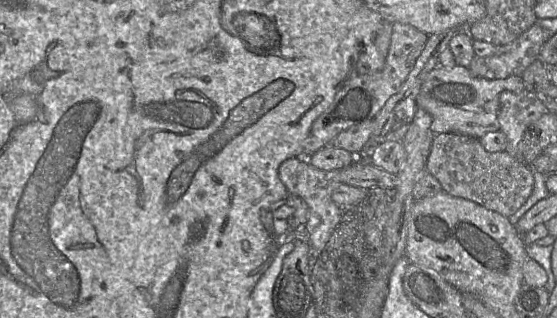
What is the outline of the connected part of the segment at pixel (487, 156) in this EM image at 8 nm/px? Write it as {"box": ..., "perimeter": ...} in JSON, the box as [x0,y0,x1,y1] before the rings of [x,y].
{"box":[426,133,534,218],"perimeter":[[[460,133],[434,135],[426,171],[437,179],[448,194],[473,201],[509,218],[530,197],[534,188],[534,171],[532,166],[506,151],[486,151],[479,139]]]}

